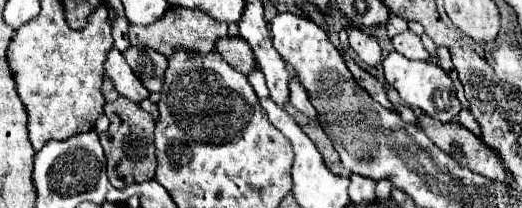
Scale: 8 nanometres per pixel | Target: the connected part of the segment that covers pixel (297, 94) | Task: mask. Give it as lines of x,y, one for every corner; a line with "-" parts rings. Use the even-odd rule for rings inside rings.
296,77
290,81
290,103
292,103
300,113
304,113
306,117
310,117
310,119
316,117
316,109
310,105
308,93
306,93
306,89
302,89
302,85
300,85
300,81
298,81

